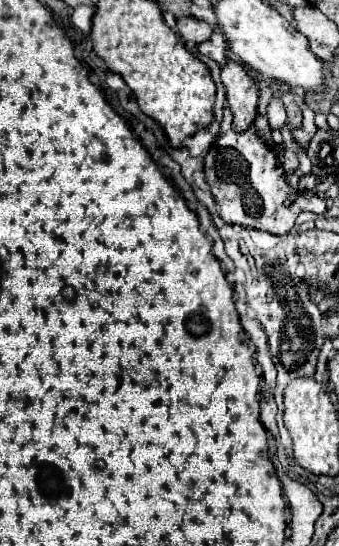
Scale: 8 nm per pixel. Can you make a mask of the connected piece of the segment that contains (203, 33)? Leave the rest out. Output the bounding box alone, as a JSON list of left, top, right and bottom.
[177,17,213,45]

